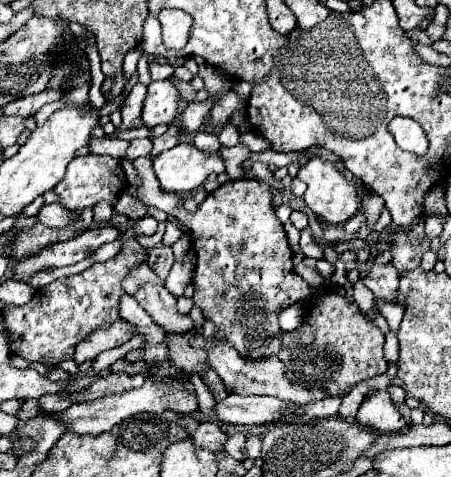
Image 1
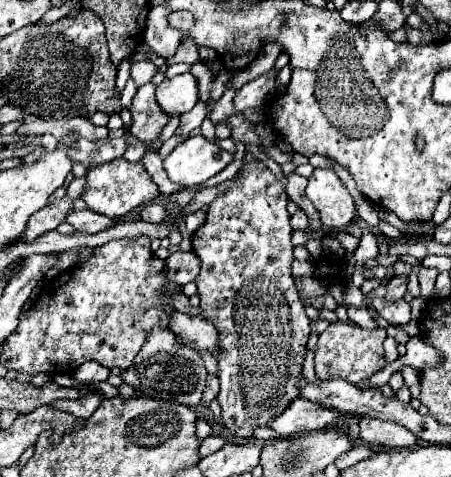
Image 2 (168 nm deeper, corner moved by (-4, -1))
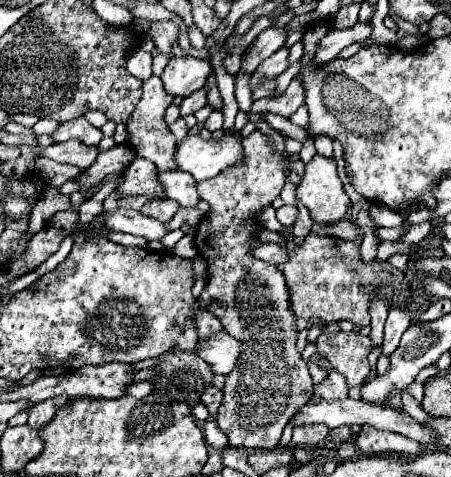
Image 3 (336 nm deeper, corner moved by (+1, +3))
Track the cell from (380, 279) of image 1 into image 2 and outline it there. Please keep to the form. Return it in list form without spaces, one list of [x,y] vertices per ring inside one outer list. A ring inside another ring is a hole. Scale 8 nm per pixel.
[[[374,299],[372,305],[376,307],[376,311],[390,323],[390,325],[406,325],[410,323],[410,305],[406,301],[396,301],[390,305],[384,305],[382,299]]]

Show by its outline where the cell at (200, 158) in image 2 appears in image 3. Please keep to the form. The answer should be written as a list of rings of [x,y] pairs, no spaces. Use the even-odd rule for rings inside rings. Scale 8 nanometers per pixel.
[[[187,135],[175,151],[179,171],[187,171],[195,181],[219,175],[225,167],[241,161],[241,139],[225,135],[223,139],[205,141],[199,135]]]

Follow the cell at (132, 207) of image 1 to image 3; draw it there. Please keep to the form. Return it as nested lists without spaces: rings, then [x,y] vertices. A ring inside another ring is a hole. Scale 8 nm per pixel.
[[[153,199],[153,201],[149,201],[149,203],[143,205],[141,213],[165,223],[165,221],[169,221],[175,215],[177,209],[179,209],[177,201],[171,201],[171,199]]]

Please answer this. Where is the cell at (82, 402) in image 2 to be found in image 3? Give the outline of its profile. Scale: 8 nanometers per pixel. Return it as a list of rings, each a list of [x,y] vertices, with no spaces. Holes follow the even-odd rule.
[[[55,397],[55,399],[47,399],[43,401],[43,403],[37,403],[37,405],[33,405],[31,409],[29,409],[29,427],[33,427],[33,429],[39,429],[39,427],[43,427],[45,423],[49,423],[51,419],[53,419],[53,415],[55,415],[55,411],[57,409],[61,409],[61,407],[67,407],[67,399],[65,397]]]

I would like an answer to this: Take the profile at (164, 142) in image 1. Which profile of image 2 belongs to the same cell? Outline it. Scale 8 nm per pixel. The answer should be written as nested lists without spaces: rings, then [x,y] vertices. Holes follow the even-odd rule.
[[[198,101],[194,105],[194,109],[190,109],[188,113],[182,113],[180,117],[180,127],[176,129],[176,133],[182,133],[182,135],[190,135],[192,129],[200,127],[200,123],[204,121],[204,117],[208,115],[208,107],[204,101]]]

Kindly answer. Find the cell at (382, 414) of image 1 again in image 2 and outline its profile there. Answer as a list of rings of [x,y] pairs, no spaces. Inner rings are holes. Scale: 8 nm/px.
[[[374,417],[360,419],[360,437],[372,447],[414,447],[416,437],[394,421],[380,421]]]

